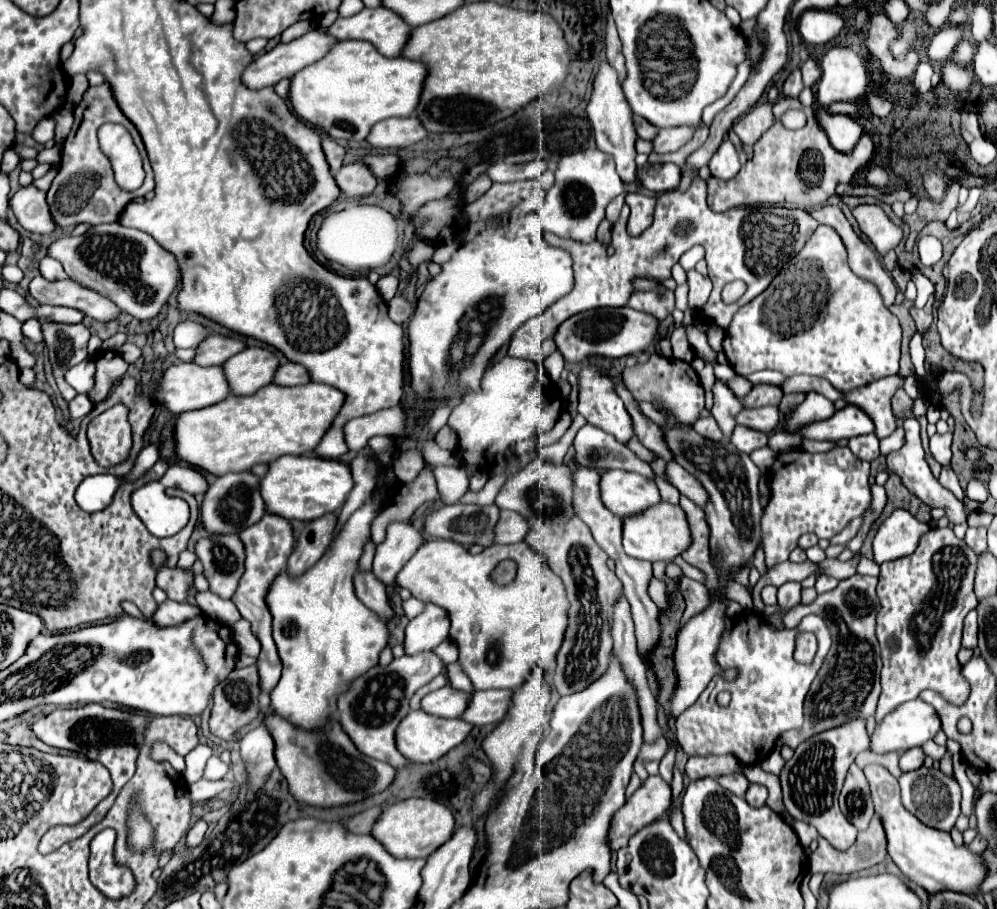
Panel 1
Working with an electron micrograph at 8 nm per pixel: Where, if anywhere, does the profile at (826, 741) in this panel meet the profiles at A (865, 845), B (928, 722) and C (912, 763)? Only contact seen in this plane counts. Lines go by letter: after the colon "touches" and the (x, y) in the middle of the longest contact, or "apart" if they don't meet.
A: touches (833, 845)
B: touches (869, 740)
C: apart

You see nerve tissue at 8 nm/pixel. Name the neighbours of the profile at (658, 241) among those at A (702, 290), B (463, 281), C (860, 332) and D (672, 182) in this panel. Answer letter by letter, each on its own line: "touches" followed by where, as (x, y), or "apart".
A: touches (710, 293)
B: touches (572, 274)
C: touches (772, 279)
D: touches (667, 191)

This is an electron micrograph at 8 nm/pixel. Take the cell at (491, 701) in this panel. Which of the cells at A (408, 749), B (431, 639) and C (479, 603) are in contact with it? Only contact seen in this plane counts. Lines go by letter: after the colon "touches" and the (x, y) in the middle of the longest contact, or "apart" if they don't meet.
A: touches (467, 721)
B: apart
C: touches (494, 688)

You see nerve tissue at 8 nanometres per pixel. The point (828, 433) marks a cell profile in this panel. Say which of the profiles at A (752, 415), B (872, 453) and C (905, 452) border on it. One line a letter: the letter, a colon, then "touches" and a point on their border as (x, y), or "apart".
A: apart
B: touches (861, 435)
C: apart

